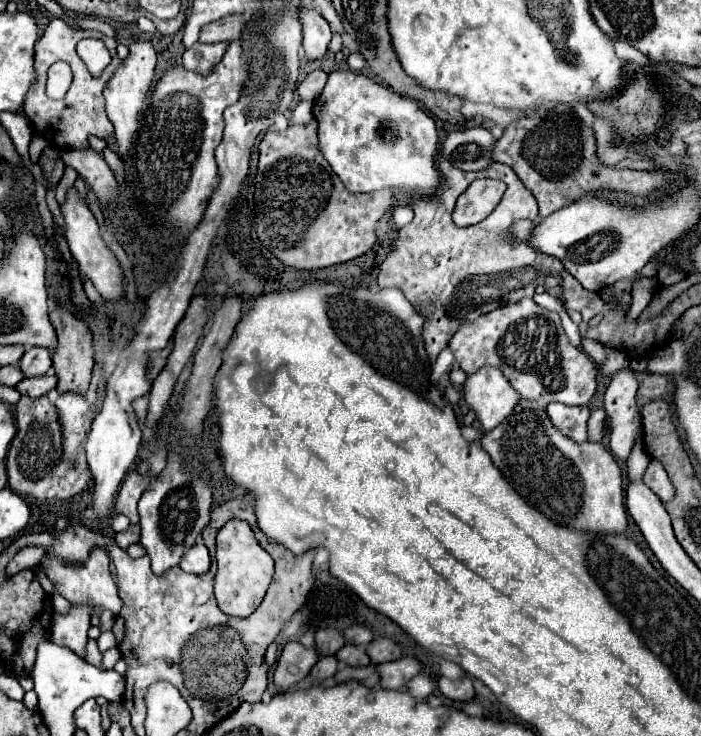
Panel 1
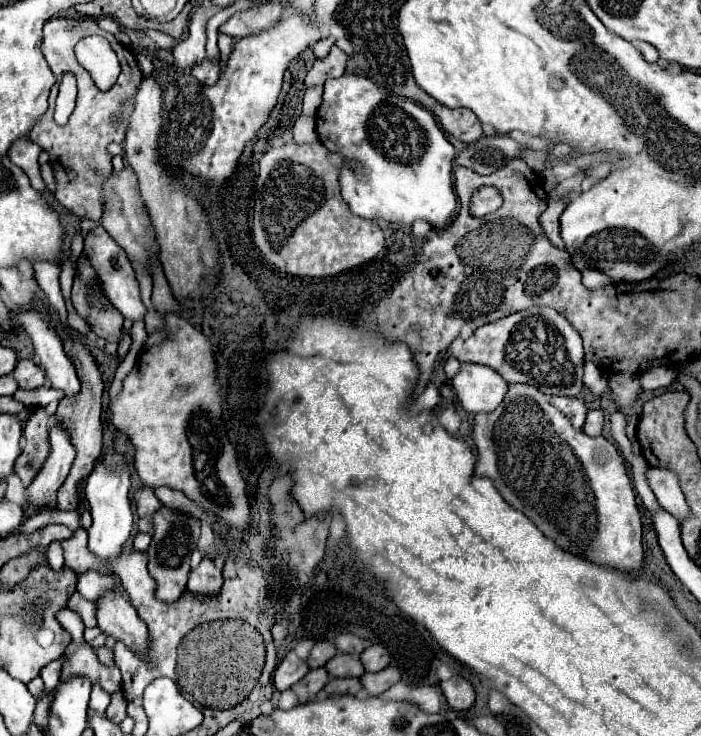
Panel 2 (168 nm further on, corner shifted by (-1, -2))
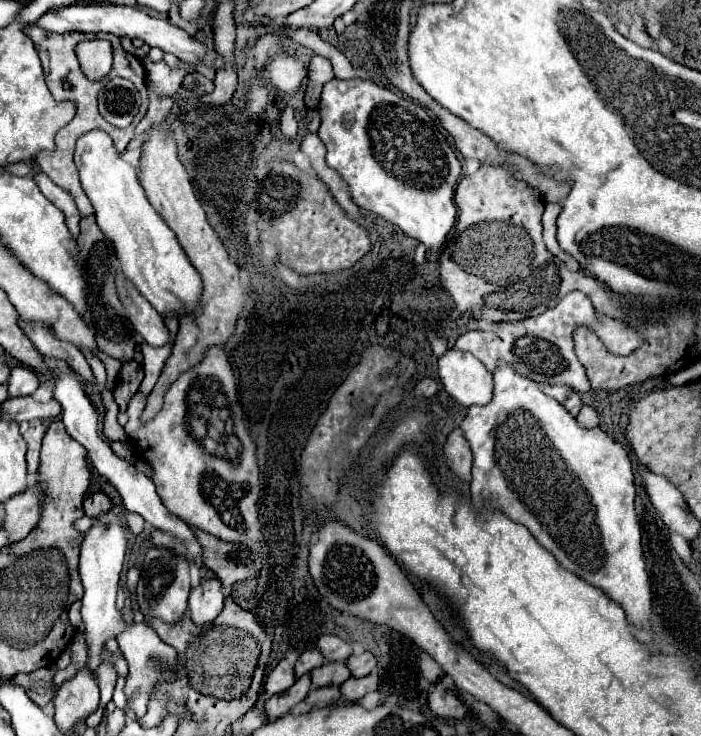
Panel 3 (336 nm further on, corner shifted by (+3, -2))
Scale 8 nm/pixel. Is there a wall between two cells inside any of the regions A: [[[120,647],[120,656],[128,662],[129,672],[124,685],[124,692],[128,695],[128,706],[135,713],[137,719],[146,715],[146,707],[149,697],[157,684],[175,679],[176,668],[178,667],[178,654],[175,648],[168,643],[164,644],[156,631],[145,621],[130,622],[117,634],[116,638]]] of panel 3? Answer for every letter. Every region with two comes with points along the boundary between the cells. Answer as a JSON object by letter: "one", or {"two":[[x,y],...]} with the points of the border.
{"A":"one"}

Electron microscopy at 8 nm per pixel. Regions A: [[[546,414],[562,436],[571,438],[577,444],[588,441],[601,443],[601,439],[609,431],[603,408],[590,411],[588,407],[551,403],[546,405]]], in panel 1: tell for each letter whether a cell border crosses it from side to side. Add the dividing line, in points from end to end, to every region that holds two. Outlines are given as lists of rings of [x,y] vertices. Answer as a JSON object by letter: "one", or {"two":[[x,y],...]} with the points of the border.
{"A":{"two":[[590,411],[587,419],[588,440]]}}

